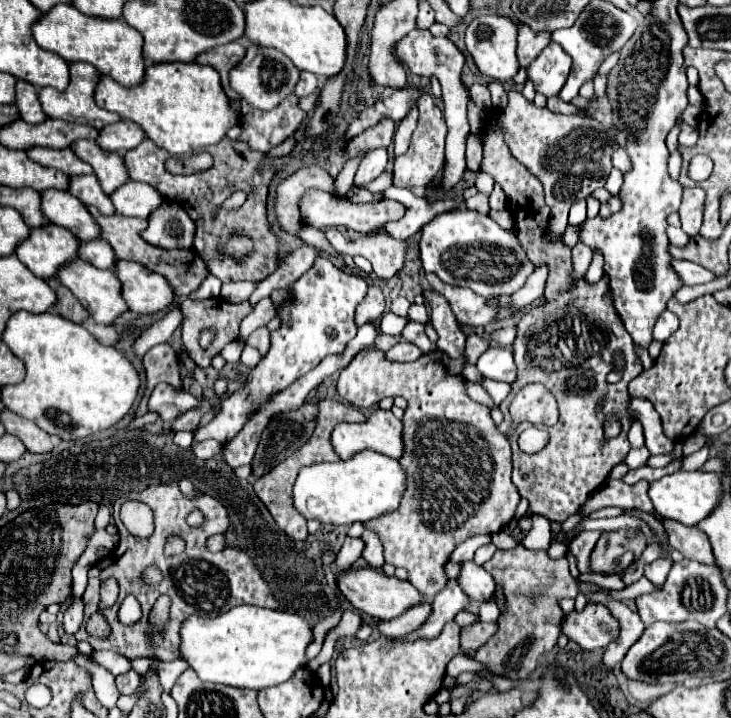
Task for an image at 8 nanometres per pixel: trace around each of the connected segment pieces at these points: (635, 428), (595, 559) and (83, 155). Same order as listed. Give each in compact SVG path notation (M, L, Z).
M638 421L632 423L630 431L628 431L628 439L630 439L630 447L632 449L640 449L644 447L644 431L642 431L642 425Z
M640 527L602 531L598 543L594 545L594 549L590 553L592 573L622 577L626 573L626 569L622 569L618 563L620 555L630 551L630 553L634 553L634 563L636 563L638 557L642 555L642 551L646 549L646 545L648 545L648 537L644 535L644 531Z
M78 139L72 143L70 149L94 169L94 175L98 177L100 187L106 193L112 193L114 189L118 189L118 185L128 181L128 173L126 173L122 155L118 155L114 151L98 149L98 145L90 139Z

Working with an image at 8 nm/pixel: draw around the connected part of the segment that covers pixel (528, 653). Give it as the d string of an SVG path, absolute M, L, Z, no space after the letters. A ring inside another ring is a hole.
M522 545L510 551L496 551L486 565L482 565L496 581L496 587L502 587L504 609L498 617L498 631L480 645L472 659L482 663L488 673L526 681L538 665L538 657L552 651L560 637L558 621L562 619L562 609L558 605L564 597L576 597L582 589L584 593L596 591L596 585L576 583L568 571L568 559L550 559L548 551L526 549Z

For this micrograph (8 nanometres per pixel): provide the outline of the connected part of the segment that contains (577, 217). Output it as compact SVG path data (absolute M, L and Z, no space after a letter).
M578 201L570 209L570 223L582 223L586 221L586 201Z

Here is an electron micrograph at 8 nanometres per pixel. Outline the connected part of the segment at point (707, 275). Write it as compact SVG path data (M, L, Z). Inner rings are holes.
M674 261L674 269L678 269L682 281L686 285L696 285L696 283L710 283L714 281L714 273L692 263L692 261Z

